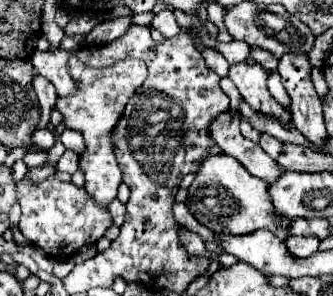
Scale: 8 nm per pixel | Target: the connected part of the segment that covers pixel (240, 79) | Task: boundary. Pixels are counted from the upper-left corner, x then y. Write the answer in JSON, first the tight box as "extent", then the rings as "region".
{"extent":[228,64,290,128],"region":[[[234,64],[230,68],[228,78],[236,84],[242,100],[256,112],[264,114],[264,116],[272,116],[278,122],[282,122],[282,126],[290,128],[290,110],[282,108],[282,104],[278,104],[272,94],[266,88],[266,78],[268,72],[260,66],[260,64]]]}

